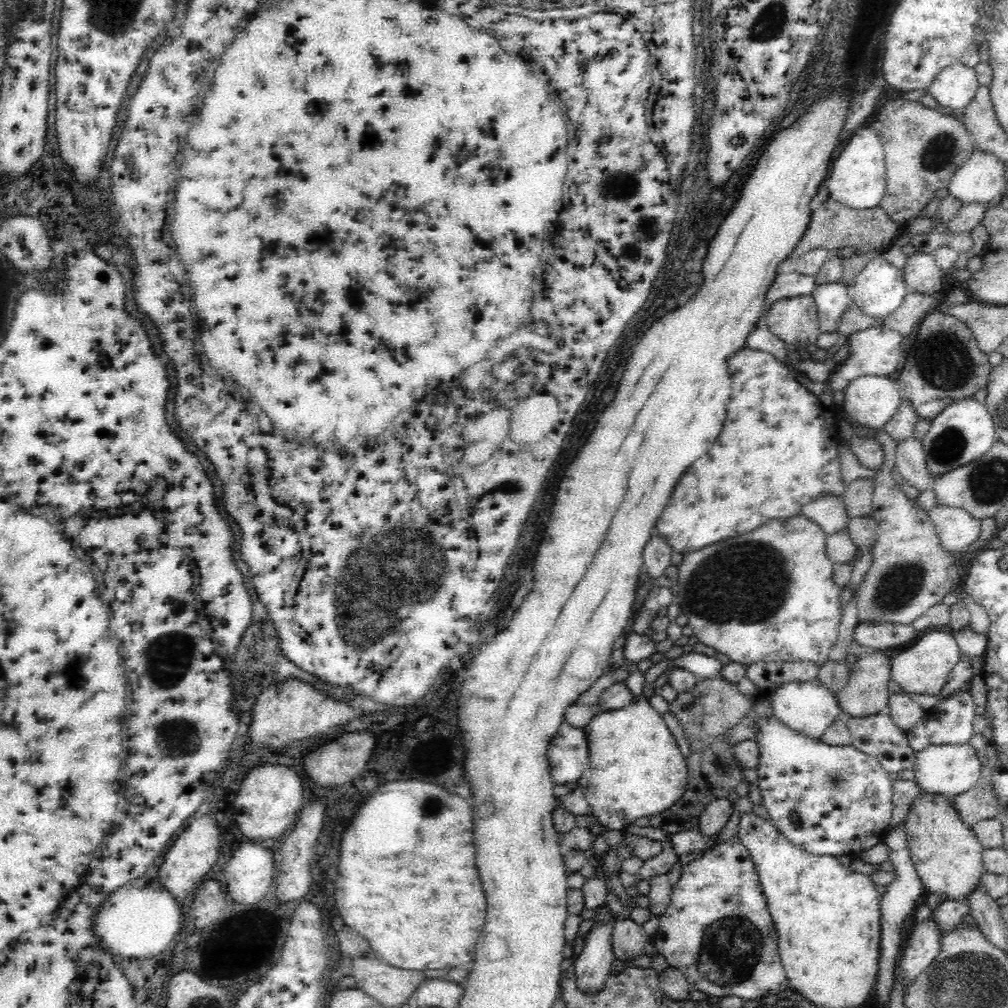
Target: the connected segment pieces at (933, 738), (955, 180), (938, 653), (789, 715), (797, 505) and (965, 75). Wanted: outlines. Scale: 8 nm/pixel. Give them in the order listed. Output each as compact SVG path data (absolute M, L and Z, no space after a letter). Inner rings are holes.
M970 690L950 693L936 705L932 709L926 709L924 718L915 727L906 731L909 745L916 752L924 750L928 745L966 744L974 735L973 722L977 716L975 712L977 705L974 704L974 698L970 695Z
M974 149L947 186L949 194L964 203L985 203L998 197L1006 184L1006 166L996 155Z
M928 630L915 641L891 659L891 679L909 694L938 695L946 684L950 671L960 661L960 649L956 639L948 632Z
M818 678L814 681L790 681L779 684L774 692L770 693L769 700L776 719L792 727L794 731L804 733L814 739L819 739L836 719L844 717L837 701L837 695L822 681L818 681Z
M875 324L870 328L854 332L847 335L847 344L849 346L849 355L838 368L832 372L832 376L826 380L826 382L814 382L810 380L803 372L796 370L794 364L785 365L781 363L770 352L764 352L761 350L754 350L747 346L742 350L736 351L732 356L728 358L728 366L730 366L730 376L732 376L732 402L728 404L728 416L726 416L726 422L724 422L724 428L716 440L716 444L706 452L702 454L682 476L682 480L678 480L674 488L674 494L672 498L666 504L666 508L662 511L658 522L656 522L656 530L666 541L668 545L672 547L672 552L681 552L686 554L687 552L702 548L702 546L708 546L708 544L714 544L716 540L724 540L724 538L730 538L730 536L738 536L742 532L750 532L758 526L762 526L764 522L776 519L789 519L801 515L801 509L804 504L810 504L820 497L826 495L843 496L846 492L846 484L842 481L842 475L840 475L840 459L838 459L838 439L843 434L844 428L841 421L842 412L841 409L834 403L834 393L836 391L845 390L846 386L851 380L858 378L862 375L874 375L874 376L894 376L894 372L898 370L898 362L900 362L900 342L902 342L902 335L891 328L884 325L878 326Z
M958 62L937 74L930 84L929 93L940 106L960 110L974 99L979 86L975 68Z

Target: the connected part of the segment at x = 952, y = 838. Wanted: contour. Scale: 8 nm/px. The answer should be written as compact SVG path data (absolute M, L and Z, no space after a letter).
M921 791L910 805L904 828L914 868L929 894L942 894L950 900L966 900L981 880L984 871L982 851L985 849L971 827L960 818L958 809L940 793Z

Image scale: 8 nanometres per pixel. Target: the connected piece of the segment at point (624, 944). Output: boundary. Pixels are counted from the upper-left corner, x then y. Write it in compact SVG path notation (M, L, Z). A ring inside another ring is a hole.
M630 919L616 920L614 930L612 930L612 943L615 958L622 961L633 961L636 956L644 953L644 944L646 943L646 935L642 932L643 926L636 924Z

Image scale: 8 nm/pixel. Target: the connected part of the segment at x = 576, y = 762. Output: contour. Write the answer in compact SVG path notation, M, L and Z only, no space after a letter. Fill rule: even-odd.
M564 721L547 749L554 784L578 781L590 767L588 741L584 730Z

